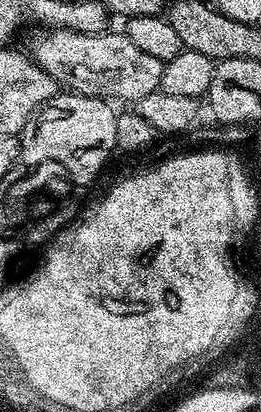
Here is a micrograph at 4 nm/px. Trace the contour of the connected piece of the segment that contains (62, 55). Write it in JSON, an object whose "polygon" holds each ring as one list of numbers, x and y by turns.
{"polygon":[[56,28,42,34,29,49,31,59,55,79,56,85,64,84,64,89,72,93,134,102,159,91,164,61,145,54,145,50,137,50,122,31,108,30,94,36]]}

